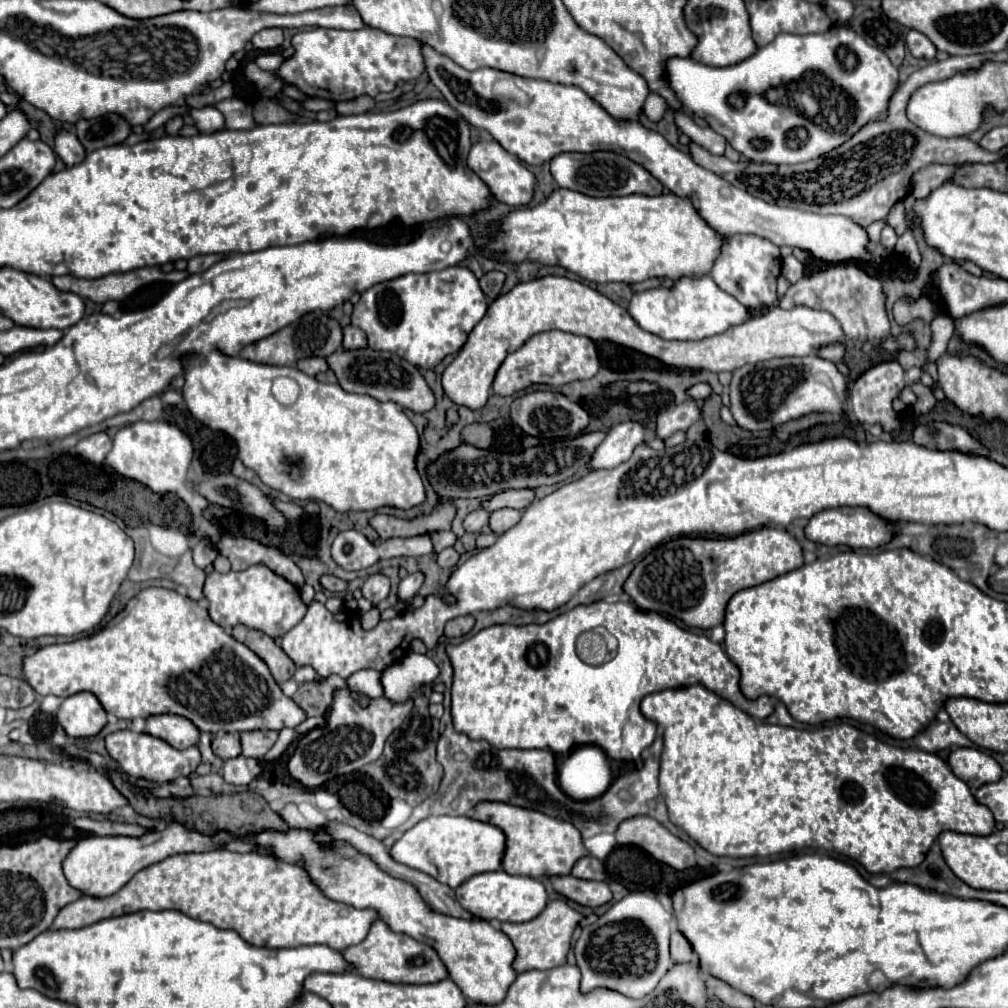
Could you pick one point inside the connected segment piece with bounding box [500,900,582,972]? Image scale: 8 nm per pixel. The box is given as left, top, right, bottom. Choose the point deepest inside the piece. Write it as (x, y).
(541, 944)

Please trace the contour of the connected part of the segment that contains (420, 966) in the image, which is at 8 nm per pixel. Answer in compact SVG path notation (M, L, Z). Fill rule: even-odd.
M376 920L372 924L368 936L360 944L346 948L342 954L344 960L350 964L350 968L364 978L396 982L396 984L430 984L448 978L442 960L428 944L416 942L406 934L392 932L382 920Z

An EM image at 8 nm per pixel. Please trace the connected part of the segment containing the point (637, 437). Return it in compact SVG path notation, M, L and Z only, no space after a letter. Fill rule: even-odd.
M622 422L612 426L602 444L592 452L588 468L602 470L626 462L632 456L634 448L644 442L644 432L646 428L638 422Z

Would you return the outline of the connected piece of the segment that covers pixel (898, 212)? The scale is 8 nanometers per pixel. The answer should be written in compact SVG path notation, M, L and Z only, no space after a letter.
M898 202L892 210L890 210L890 214L888 214L888 218L886 218L886 222L890 224L890 226L894 226L894 230L898 232L898 234L902 234L902 232L906 229L906 220L905 220L905 208L902 202Z

